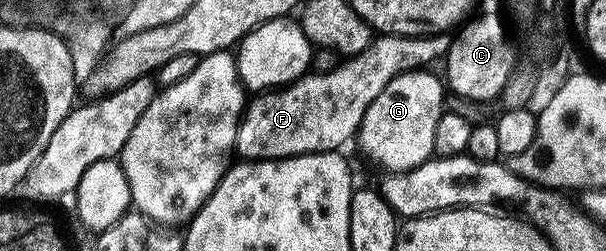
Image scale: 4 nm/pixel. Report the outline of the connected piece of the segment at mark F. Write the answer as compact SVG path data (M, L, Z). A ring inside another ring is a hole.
M435 32L429 36L411 36L409 34L383 34L371 37L369 45L363 47L358 54L351 54L345 60L339 61L333 70L323 74L307 73L290 83L285 88L275 88L262 92L258 98L245 107L238 123L237 153L242 156L253 156L258 160L268 158L293 158L296 154L316 154L319 152L334 152L346 141L355 137L356 131L362 125L364 112L384 92L384 88L397 74L405 74L411 70L429 67L429 62L441 59L450 50L451 35L446 32Z

